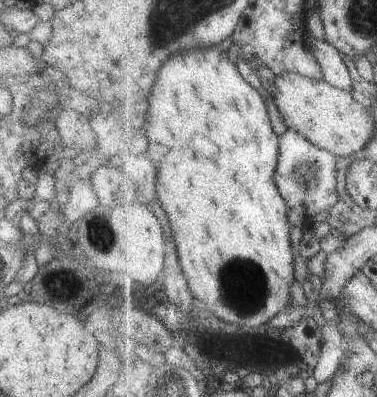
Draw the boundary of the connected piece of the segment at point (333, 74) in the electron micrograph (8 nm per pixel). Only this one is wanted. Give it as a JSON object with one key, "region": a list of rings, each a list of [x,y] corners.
{"region":[[[316,40],[312,52],[322,63],[326,80],[331,85],[344,90],[353,89],[355,81],[347,61],[343,59],[342,51],[331,42]]]}

